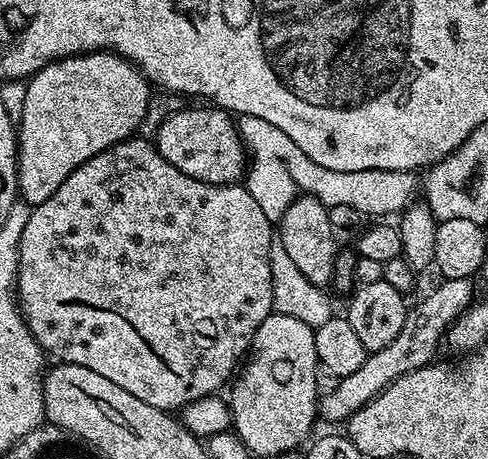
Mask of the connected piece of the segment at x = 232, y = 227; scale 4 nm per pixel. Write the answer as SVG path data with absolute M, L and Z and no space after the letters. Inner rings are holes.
M138 139L121 140L119 144L88 158L88 162L72 170L72 174L60 182L60 190L56 190L48 202L31 207L28 226L24 226L24 234L20 238L16 299L28 330L47 357L55 356L55 361L64 364L88 366L88 370L116 382L116 386L128 390L128 394L136 394L140 402L148 402L148 406L181 410L200 398L215 395L222 390L218 388L227 387L240 361L249 353L256 330L260 330L264 318L274 311L271 255L276 228L272 220L270 224L269 214L262 209L262 200L241 183L209 184L188 178L188 174L176 170L172 162L164 162L151 141L149 144Z

